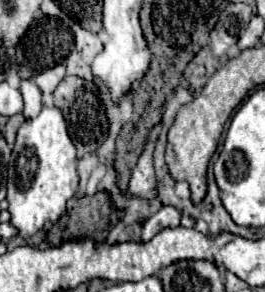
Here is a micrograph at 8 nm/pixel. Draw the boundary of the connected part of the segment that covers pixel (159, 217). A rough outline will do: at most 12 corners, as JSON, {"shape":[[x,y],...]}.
{"shape":[[163,206],[143,222],[143,240],[163,228],[179,226],[181,212]]}

